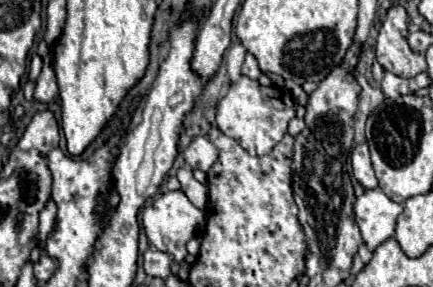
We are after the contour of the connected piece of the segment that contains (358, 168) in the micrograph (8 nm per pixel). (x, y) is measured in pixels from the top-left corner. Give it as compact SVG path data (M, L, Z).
M358 144L352 150L352 172L354 172L354 178L362 184L362 188L366 188L366 190L378 188L378 180L370 166L370 152L368 152L366 144Z

